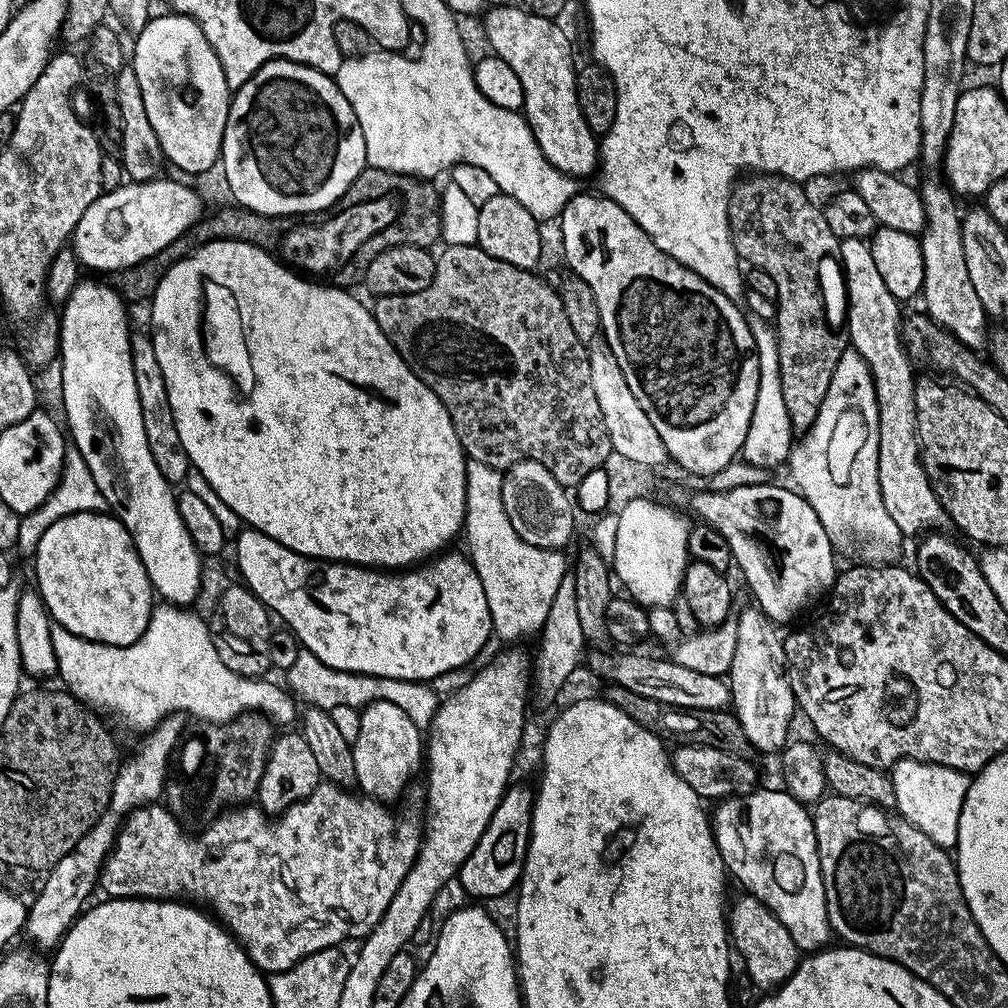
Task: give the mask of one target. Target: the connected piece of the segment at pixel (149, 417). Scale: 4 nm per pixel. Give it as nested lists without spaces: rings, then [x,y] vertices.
[[[133,335],[132,361],[138,386],[138,402],[142,406],[142,426],[146,430],[150,454],[154,454],[154,463],[158,470],[162,470],[162,478],[166,478],[173,486],[183,485],[190,471],[188,455],[182,446],[182,438],[178,438],[178,426],[174,426],[174,414],[170,410],[170,398],[166,394],[166,378],[162,378],[162,366],[158,366],[158,354],[154,354],[151,335]]]

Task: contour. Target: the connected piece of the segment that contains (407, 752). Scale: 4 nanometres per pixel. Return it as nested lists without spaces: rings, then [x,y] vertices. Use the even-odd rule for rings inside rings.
[[[375,701],[367,704],[359,713],[360,725],[356,728],[356,740],[351,741],[354,754],[356,784],[363,795],[381,802],[392,799],[404,788],[408,775],[422,760],[422,730],[392,702]]]

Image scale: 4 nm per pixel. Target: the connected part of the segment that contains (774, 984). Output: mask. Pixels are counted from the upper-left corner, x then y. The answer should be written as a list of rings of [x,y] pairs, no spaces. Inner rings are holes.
[[[740,894],[736,901],[731,901],[726,912],[730,944],[738,955],[744,959],[744,968],[753,985],[760,990],[775,990],[785,984],[800,964],[802,953],[800,947],[790,938],[790,930],[778,922],[778,918],[758,898]]]

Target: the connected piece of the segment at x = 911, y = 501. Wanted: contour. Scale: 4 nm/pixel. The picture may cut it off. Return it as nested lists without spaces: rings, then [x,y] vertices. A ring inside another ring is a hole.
[[[846,238],[840,241],[840,246],[839,261],[847,288],[846,329],[848,328],[848,336],[852,339],[851,347],[868,364],[878,402],[878,484],[882,502],[886,506],[886,514],[894,518],[894,526],[898,526],[905,537],[919,537],[940,526],[940,523],[945,523],[946,517],[944,507],[936,497],[920,461],[914,402],[918,376],[917,373],[912,373],[913,361],[904,350],[901,305],[892,297],[890,290],[886,290],[886,282],[882,282],[882,274],[878,274],[872,245],[868,240]]]

